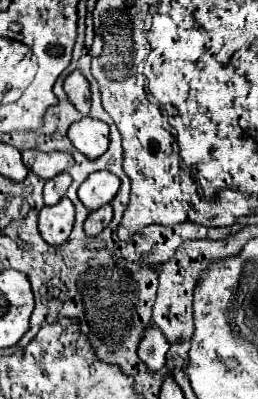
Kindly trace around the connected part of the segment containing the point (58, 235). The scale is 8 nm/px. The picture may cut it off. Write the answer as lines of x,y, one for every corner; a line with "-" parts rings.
62,197
56,205
44,207
40,211
40,221
38,221
38,231
42,239
54,247
62,245
74,225
74,205
68,197

